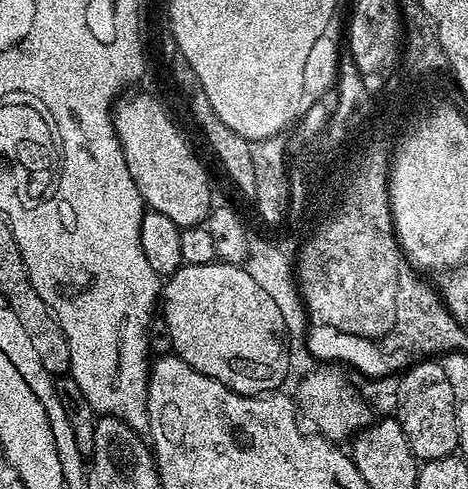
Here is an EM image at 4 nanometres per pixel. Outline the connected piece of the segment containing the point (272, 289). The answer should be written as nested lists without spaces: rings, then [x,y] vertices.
[[[253,237],[250,238],[249,256],[245,259],[243,266],[251,273],[253,280],[271,296],[271,301],[275,301],[275,306],[279,308],[279,313],[283,317],[289,349],[289,375],[292,378],[295,377],[294,380],[297,381],[304,379],[305,374],[313,370],[315,360],[305,344],[305,334],[311,324],[308,315],[305,314],[305,303],[301,300],[301,290],[297,288],[294,264],[271,240]]]

